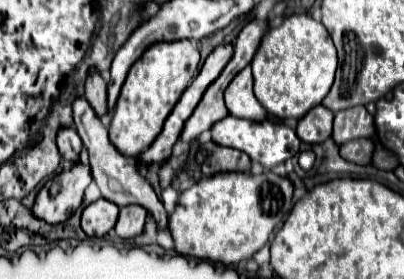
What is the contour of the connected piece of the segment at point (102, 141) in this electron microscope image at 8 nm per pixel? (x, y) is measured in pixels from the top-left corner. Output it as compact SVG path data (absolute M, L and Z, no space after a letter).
M78 97L72 103L72 111L74 111L74 127L80 135L80 139L84 141L88 155L90 155L90 167L92 167L92 177L102 193L104 199L116 203L118 207L126 207L126 205L142 205L158 223L158 227L166 227L168 223L168 213L162 205L162 201L158 199L158 195L154 193L152 185L142 177L142 173L138 171L136 161L128 155L122 155L120 151L116 151L114 143L108 137L108 127L104 125L102 119L98 119L98 115L94 115L94 109L90 109L90 103L86 103L86 97Z

